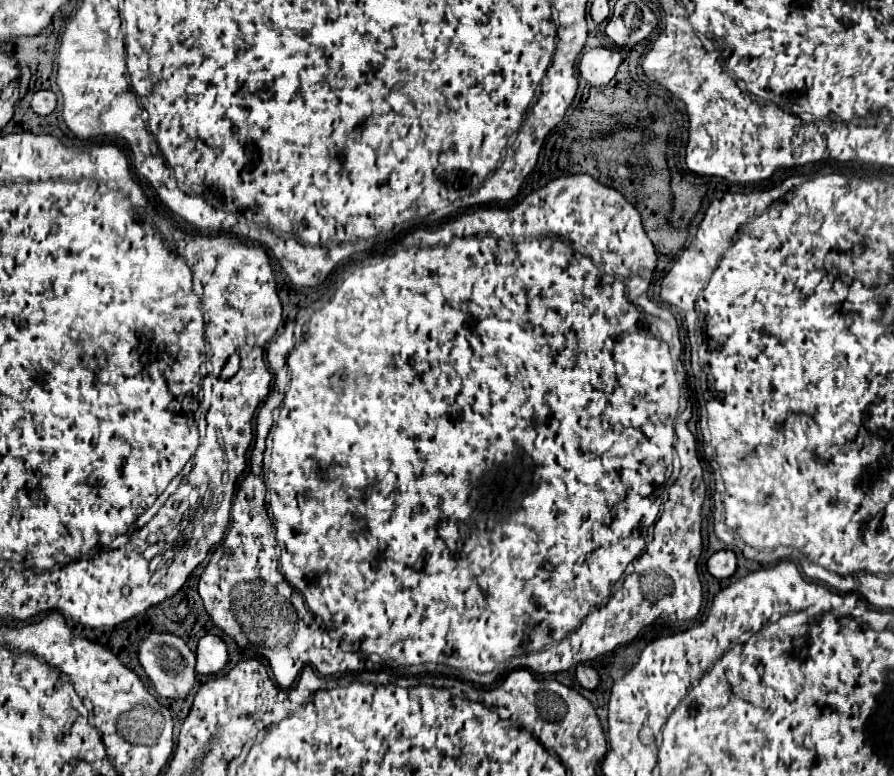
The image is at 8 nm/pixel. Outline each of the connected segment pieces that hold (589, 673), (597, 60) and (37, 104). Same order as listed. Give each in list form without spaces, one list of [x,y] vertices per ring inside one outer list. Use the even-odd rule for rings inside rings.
[[[578,666],[576,676],[578,676],[578,682],[588,690],[594,690],[600,684],[600,674],[592,666]]]
[[[598,46],[582,56],[578,72],[592,86],[606,86],[616,76],[620,64],[622,64],[622,54],[618,50]]]
[[[38,90],[34,96],[32,96],[32,102],[30,102],[32,110],[40,116],[46,116],[46,114],[52,114],[54,108],[56,108],[56,94],[50,92],[50,90]]]

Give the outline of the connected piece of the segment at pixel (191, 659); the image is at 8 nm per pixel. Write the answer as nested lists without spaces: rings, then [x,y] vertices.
[[[152,632],[148,634],[142,644],[140,644],[140,664],[144,666],[150,682],[154,684],[154,690],[162,696],[162,698],[170,698],[170,700],[184,700],[190,690],[194,688],[194,684],[198,682],[198,672],[196,672],[196,652],[192,652],[188,648],[188,644],[174,636],[174,634],[160,634],[160,632]]]

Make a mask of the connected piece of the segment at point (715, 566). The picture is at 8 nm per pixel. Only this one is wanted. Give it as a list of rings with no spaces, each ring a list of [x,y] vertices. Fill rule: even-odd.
[[[720,550],[706,562],[708,572],[720,580],[734,576],[736,566],[738,566],[738,558],[736,558],[736,552],[732,552],[732,550]]]

